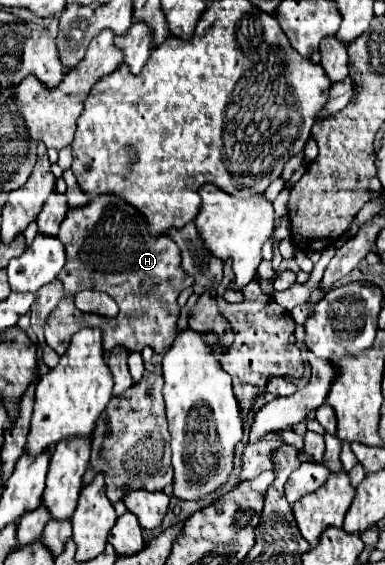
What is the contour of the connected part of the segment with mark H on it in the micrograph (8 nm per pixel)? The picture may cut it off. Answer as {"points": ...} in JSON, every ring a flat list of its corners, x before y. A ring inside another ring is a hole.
{"points":[[114,193,94,197,84,209,70,209,58,237,66,249,66,265,58,273,66,289,66,301,60,301,46,321,46,343,62,355,78,329,100,327,104,333,104,351,116,345,128,351,142,351,142,347,150,345,154,353,164,353,176,337,180,315,176,299,182,289,194,283,180,267,178,245,168,235,152,237,148,233,148,221,140,217,140,211,120,201],[82,289,106,291,118,303,120,313,116,317,80,313,72,303,72,295]]}

